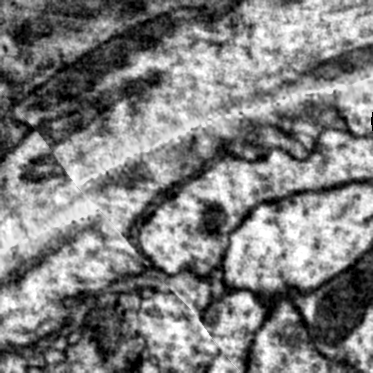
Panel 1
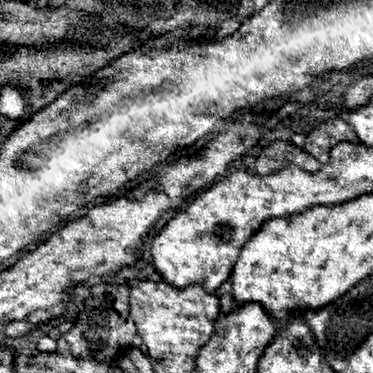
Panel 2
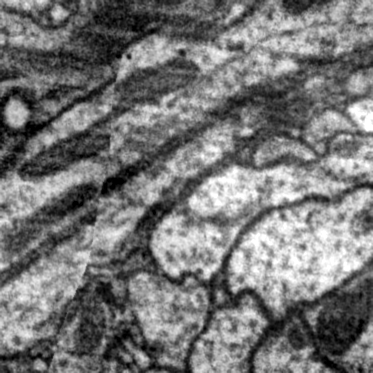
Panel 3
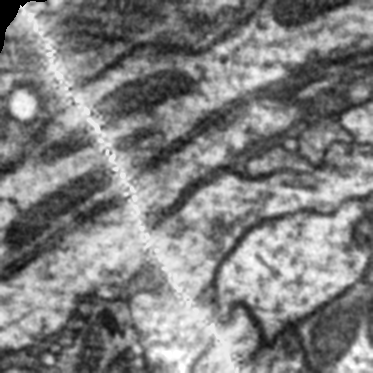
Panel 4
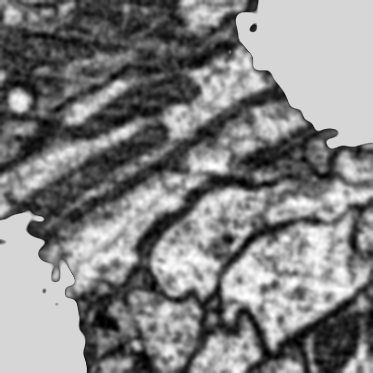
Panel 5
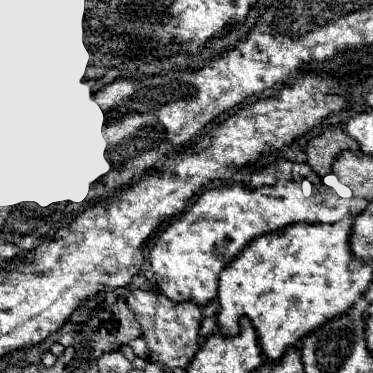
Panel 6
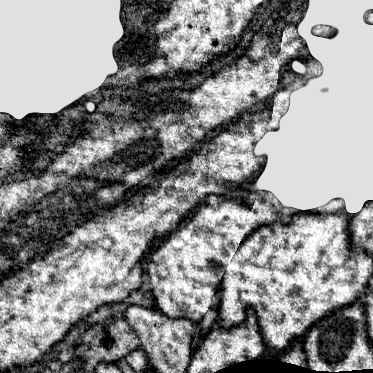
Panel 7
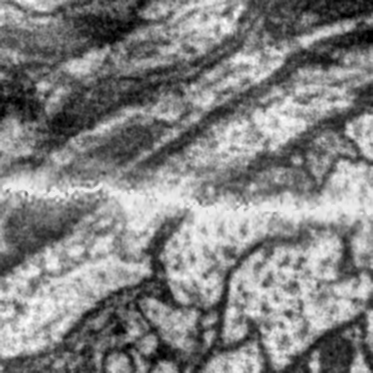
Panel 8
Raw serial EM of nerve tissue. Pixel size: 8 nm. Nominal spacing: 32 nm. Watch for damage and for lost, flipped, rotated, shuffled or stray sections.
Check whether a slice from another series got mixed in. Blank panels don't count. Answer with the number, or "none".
none

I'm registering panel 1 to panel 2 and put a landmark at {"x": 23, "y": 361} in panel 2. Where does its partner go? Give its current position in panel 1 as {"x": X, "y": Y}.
{"x": 32, "y": 372}

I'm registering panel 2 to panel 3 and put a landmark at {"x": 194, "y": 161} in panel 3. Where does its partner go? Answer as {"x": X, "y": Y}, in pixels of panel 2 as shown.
{"x": 199, "y": 171}

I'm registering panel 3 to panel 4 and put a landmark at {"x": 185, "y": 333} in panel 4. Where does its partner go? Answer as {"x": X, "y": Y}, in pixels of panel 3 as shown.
{"x": 182, "y": 315}

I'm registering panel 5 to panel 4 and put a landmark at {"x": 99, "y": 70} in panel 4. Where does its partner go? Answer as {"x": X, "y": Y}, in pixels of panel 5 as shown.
{"x": 104, "y": 75}

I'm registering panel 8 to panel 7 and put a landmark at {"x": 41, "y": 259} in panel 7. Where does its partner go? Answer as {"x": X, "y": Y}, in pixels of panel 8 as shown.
{"x": 51, "y": 245}

